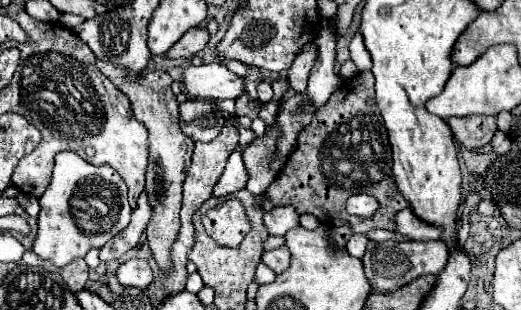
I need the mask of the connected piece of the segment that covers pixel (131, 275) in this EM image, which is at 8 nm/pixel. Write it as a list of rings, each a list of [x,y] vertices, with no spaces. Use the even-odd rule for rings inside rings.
[[[134,258],[128,262],[122,262],[116,270],[118,282],[122,286],[136,286],[136,288],[146,288],[152,282],[152,268],[146,260]]]

